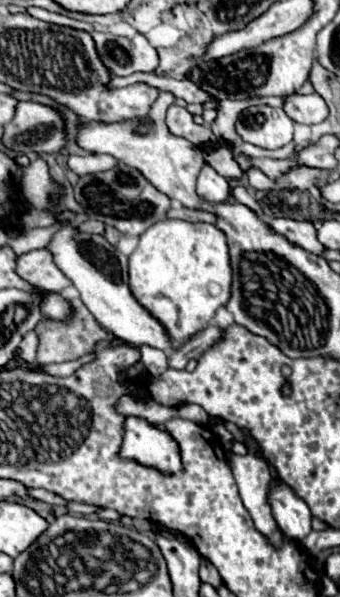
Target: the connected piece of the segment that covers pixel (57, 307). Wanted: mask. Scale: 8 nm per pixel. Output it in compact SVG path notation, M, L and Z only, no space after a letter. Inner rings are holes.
M47 294L45 296L45 306L41 306L43 316L61 318L61 314L65 314L65 310L69 310L69 302L65 298L61 298L59 294Z

